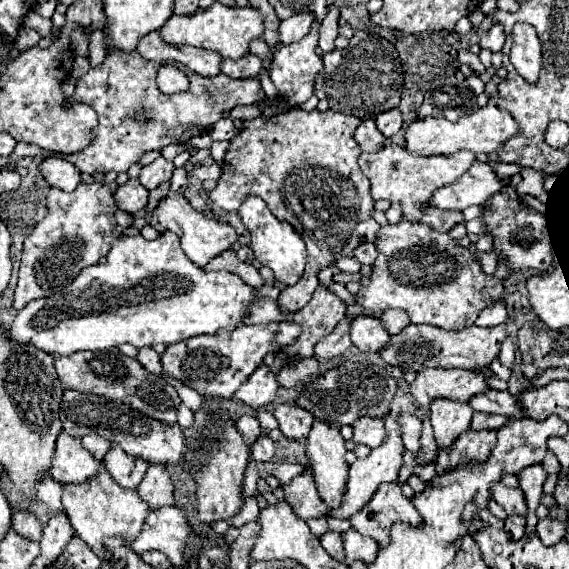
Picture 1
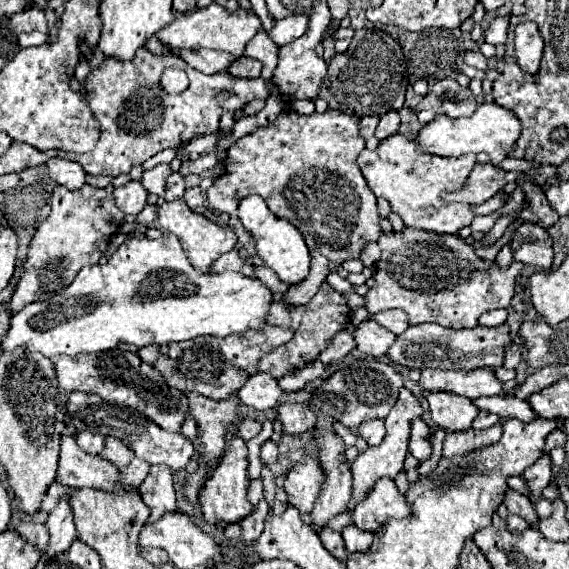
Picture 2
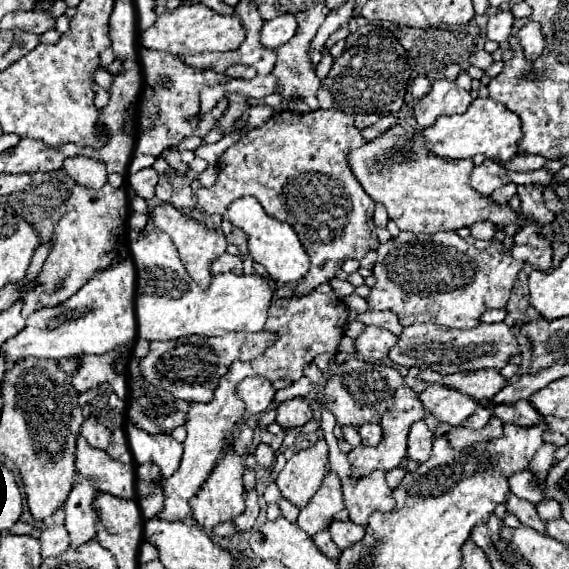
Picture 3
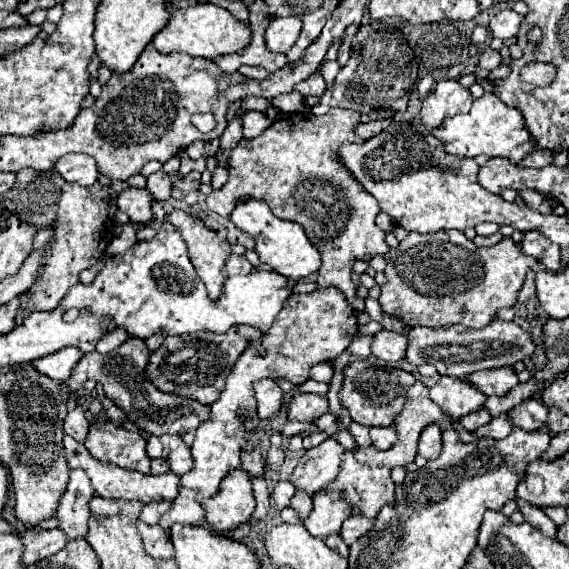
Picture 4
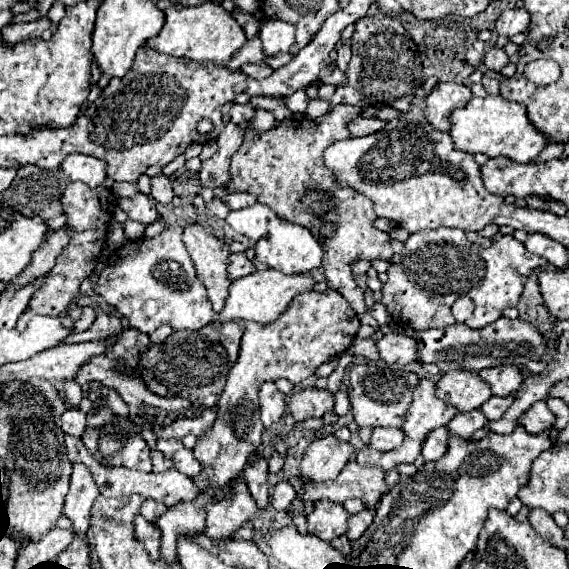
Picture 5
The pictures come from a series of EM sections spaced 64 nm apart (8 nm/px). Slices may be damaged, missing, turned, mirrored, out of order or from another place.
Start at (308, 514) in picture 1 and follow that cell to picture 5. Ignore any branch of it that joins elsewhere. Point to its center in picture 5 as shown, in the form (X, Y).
(326, 458)

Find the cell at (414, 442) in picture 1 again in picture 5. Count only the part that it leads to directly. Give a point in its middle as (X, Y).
(436, 445)

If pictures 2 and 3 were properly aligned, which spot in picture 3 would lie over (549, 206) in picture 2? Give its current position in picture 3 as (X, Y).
(546, 206)

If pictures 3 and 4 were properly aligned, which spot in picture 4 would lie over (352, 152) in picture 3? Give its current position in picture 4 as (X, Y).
(357, 152)

